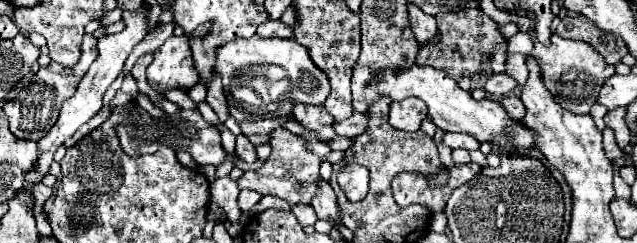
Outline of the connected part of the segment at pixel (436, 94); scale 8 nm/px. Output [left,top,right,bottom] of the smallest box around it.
[351,64,538,154]

